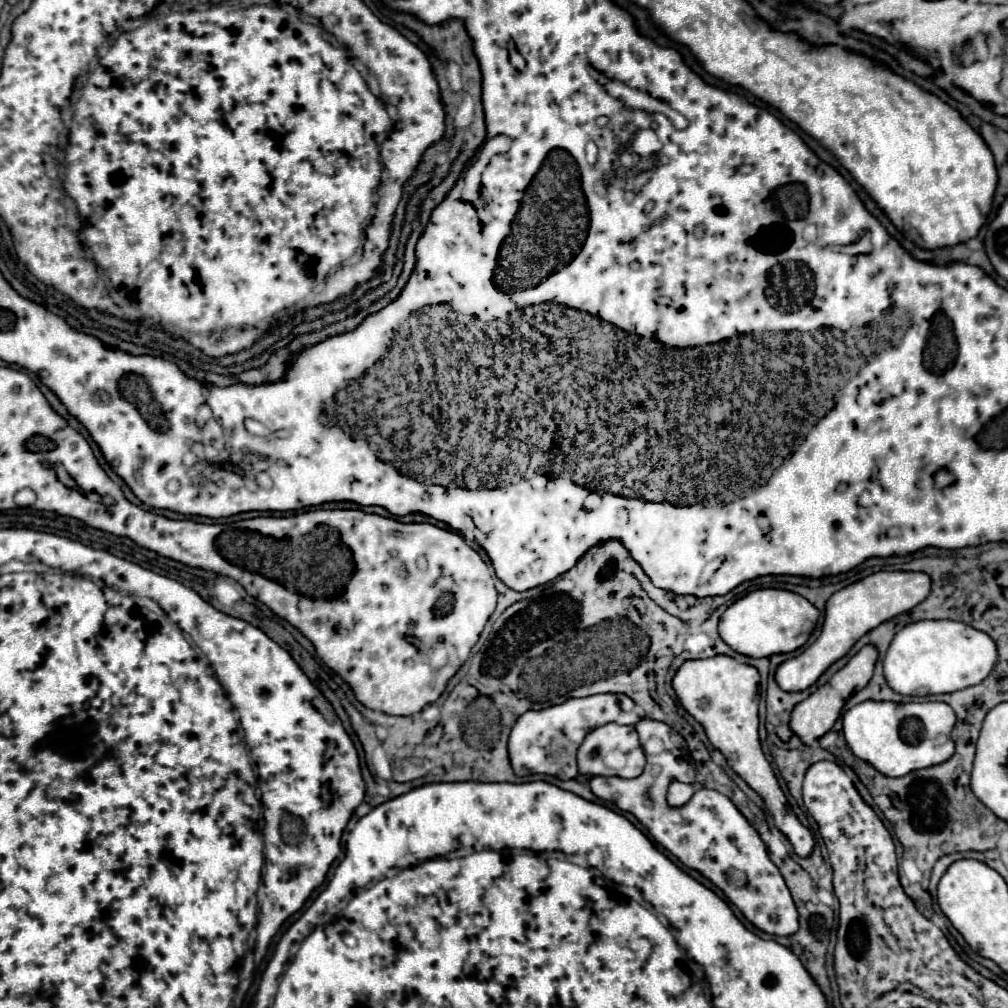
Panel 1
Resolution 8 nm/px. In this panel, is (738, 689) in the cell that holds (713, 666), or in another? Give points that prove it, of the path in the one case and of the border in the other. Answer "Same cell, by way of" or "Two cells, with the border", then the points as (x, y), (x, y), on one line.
Same cell, by way of (730, 679)

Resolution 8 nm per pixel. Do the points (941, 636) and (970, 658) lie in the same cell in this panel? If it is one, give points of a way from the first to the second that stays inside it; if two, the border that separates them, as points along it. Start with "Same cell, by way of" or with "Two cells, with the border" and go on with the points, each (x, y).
Same cell, by way of (953, 653)

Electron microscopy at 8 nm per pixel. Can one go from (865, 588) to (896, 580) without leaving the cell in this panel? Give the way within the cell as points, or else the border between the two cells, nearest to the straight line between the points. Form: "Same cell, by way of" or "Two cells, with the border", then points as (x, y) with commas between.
Same cell, by way of (880, 589)

